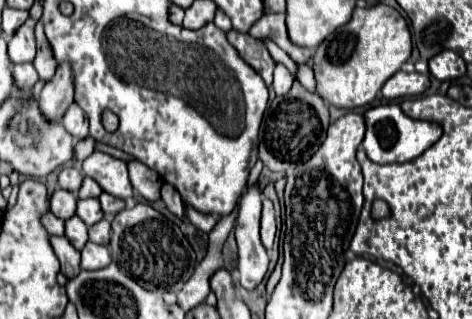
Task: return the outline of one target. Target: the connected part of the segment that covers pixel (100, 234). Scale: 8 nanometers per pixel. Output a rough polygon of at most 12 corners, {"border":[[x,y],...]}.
{"border":[[110,220],[90,226],[90,240],[108,246],[112,236]]}

